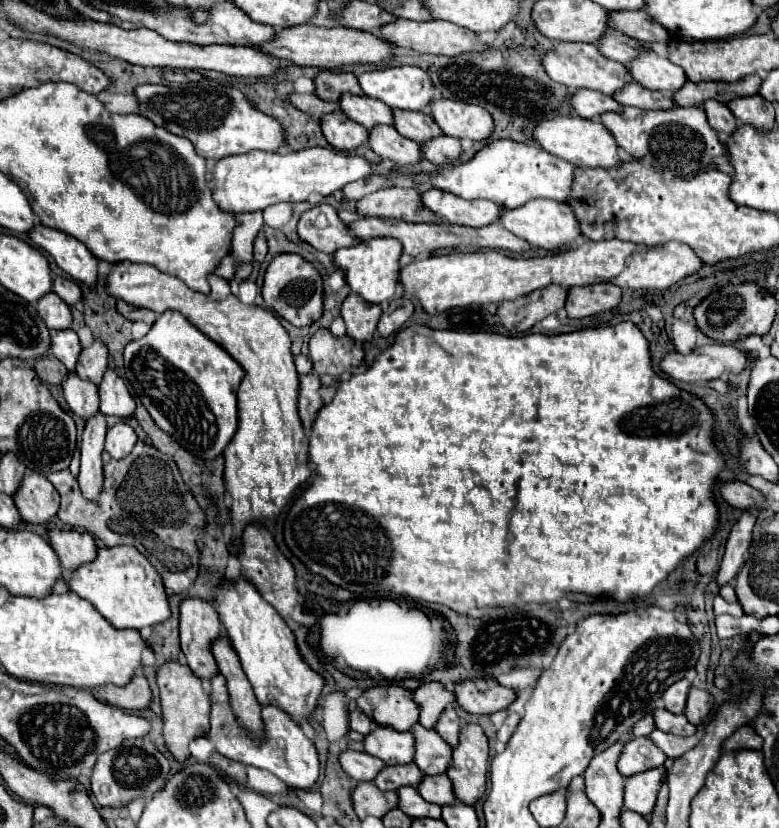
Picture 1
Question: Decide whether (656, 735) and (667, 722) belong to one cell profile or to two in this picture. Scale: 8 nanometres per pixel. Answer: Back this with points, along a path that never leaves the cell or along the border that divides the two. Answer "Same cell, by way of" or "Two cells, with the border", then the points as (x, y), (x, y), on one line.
Two cells, with the border (656, 727), (659, 730), (662, 730), (663, 732), (668, 732), (669, 734), (676, 734), (677, 736), (684, 737), (689, 737), (695, 734), (697, 727)

